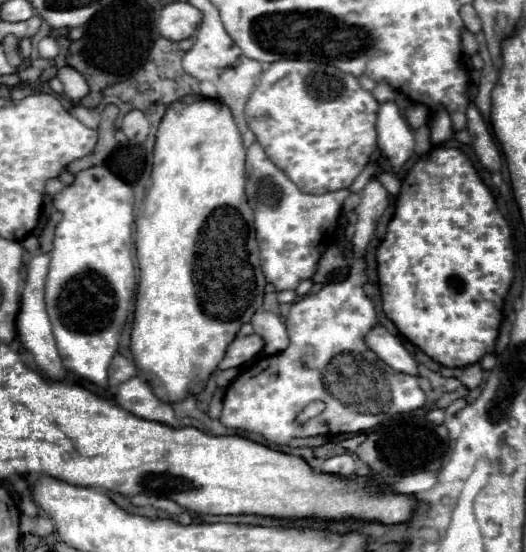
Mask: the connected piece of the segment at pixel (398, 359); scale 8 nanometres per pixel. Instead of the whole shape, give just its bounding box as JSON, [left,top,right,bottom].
[367,326,417,376]

